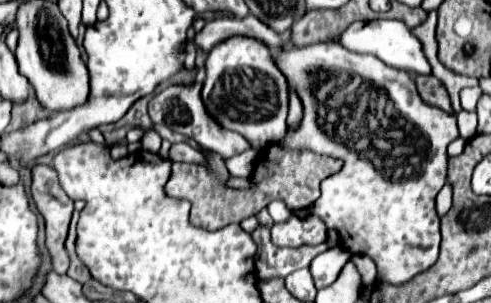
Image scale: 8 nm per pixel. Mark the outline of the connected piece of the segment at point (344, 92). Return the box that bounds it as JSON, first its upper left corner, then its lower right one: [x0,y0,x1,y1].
[273,43,459,285]

